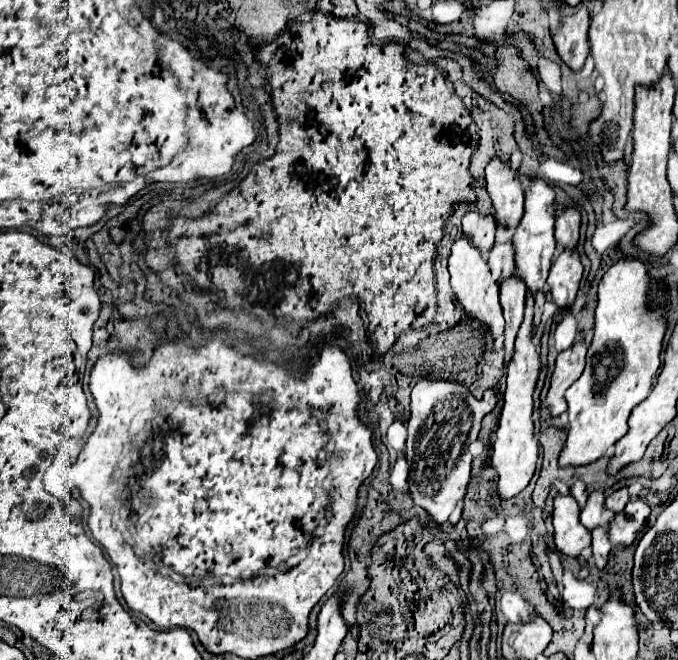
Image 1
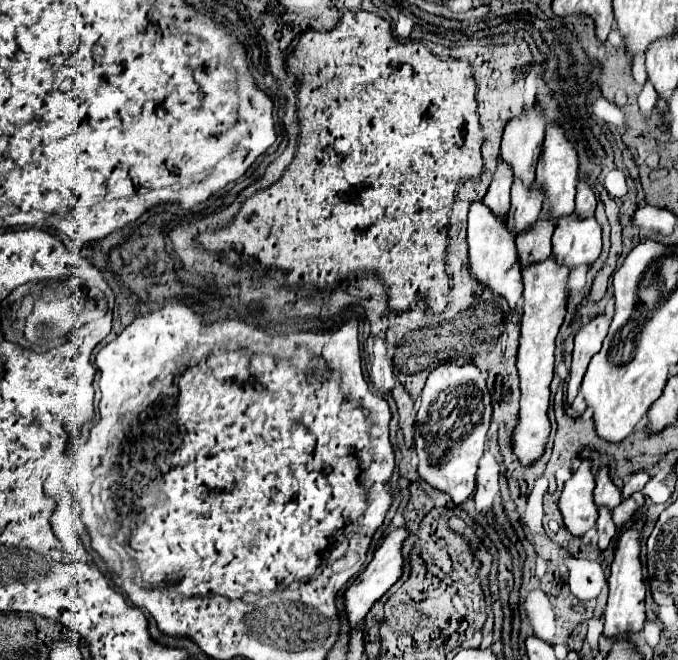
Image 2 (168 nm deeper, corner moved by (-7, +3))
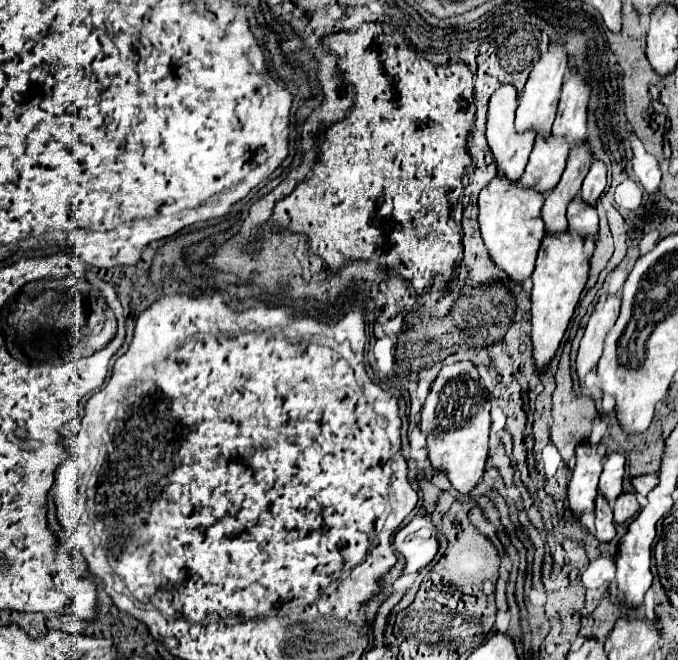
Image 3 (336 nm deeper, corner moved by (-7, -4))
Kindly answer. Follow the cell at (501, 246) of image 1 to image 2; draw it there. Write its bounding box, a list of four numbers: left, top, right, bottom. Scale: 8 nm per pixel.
[507,180,543,234]

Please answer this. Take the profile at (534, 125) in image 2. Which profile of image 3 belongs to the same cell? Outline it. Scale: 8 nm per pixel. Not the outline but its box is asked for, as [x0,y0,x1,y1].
[515,43,569,135]

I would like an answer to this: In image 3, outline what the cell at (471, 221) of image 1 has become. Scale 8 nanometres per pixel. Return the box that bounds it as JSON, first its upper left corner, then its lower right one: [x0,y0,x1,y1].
[487,83,535,179]

